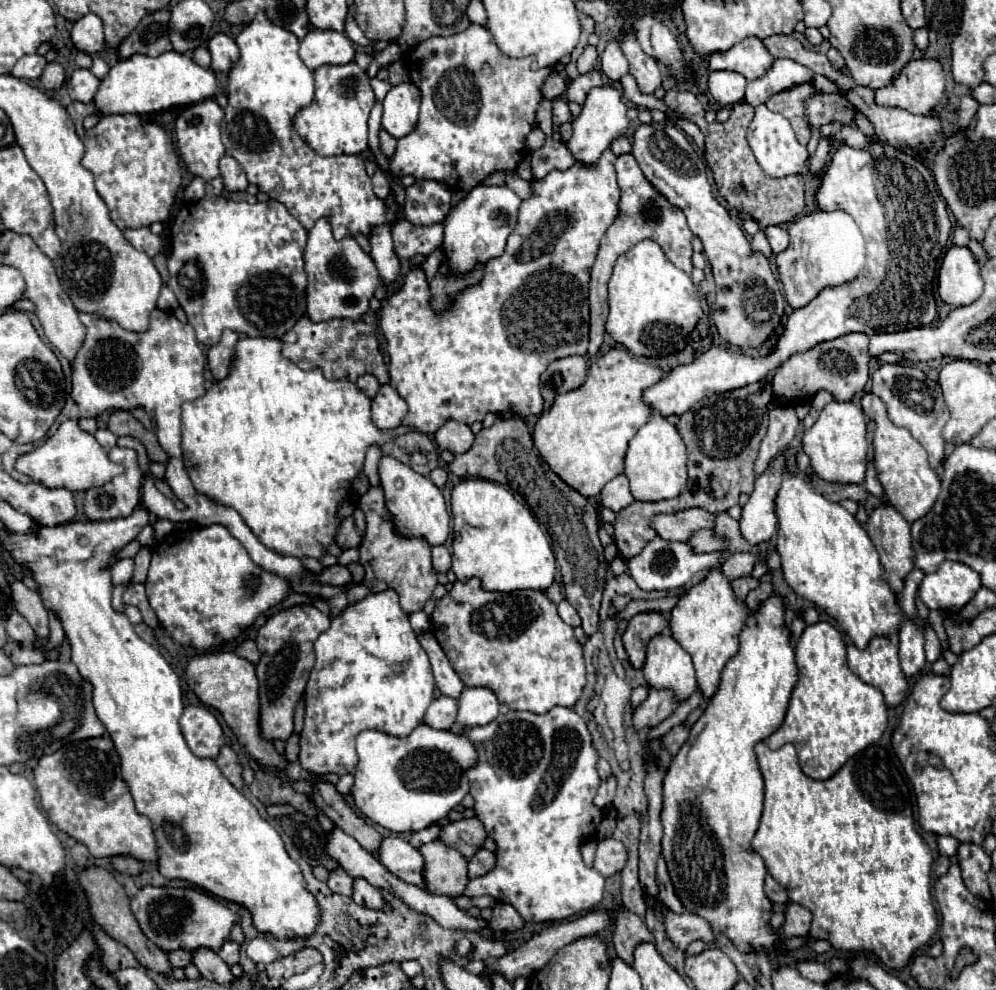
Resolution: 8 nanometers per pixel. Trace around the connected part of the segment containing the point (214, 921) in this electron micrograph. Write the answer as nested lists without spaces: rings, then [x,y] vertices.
[[[146,885],[138,891],[136,897],[132,897],[130,905],[144,935],[164,951],[172,949],[192,951],[198,947],[210,947],[218,951],[220,945],[228,941],[230,929],[238,921],[238,915],[234,911],[230,911],[226,905],[218,903],[214,897],[198,889]]]

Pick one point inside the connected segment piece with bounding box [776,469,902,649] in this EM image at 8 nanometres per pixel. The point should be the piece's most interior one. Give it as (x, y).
(827, 557)

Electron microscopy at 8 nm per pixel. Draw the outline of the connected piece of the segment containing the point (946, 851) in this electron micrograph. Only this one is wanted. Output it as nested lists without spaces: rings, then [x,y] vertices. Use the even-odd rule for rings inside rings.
[[[938,837],[938,847],[940,847],[940,855],[954,857],[958,853],[960,841],[956,841],[956,837]]]

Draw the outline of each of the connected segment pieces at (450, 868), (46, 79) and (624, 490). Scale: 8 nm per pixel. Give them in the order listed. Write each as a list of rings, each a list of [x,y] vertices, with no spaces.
[[[440,839],[420,847],[424,857],[424,879],[430,893],[460,897],[470,881],[468,877],[468,859],[444,845]]]
[[[48,63],[40,81],[46,91],[56,91],[64,83],[64,69],[58,63]]]
[[[618,475],[612,481],[608,481],[606,487],[600,493],[600,503],[604,507],[612,509],[614,513],[628,507],[632,501],[634,501],[634,497],[632,497],[632,493],[628,489],[628,479],[624,475]]]

